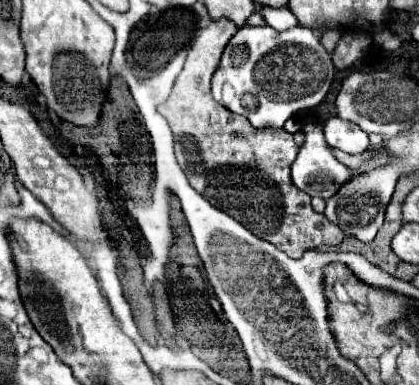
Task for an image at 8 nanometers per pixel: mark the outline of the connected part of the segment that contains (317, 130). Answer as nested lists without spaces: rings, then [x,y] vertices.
[[[312,124],[310,132],[306,132],[306,140],[298,152],[298,158],[294,160],[292,166],[292,180],[294,184],[304,190],[308,196],[320,196],[324,200],[328,200],[328,196],[334,196],[338,192],[340,186],[344,186],[348,180],[352,180],[358,172],[354,172],[352,168],[344,166],[342,162],[338,162],[332,154],[332,148],[328,146],[326,138],[322,136],[322,126]]]

